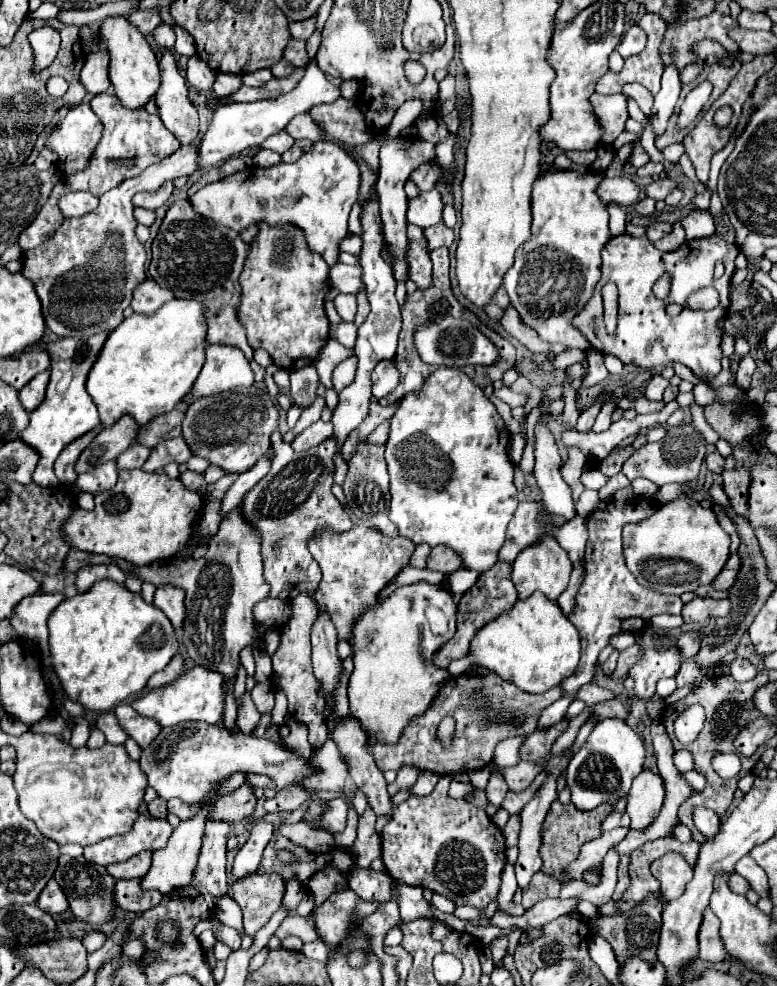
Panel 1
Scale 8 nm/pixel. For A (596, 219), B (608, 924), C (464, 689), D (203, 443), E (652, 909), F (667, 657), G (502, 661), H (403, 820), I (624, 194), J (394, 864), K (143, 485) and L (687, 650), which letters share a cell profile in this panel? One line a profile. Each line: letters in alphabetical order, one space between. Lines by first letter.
A
B E
C
D
F
G
H J
I
K
L

